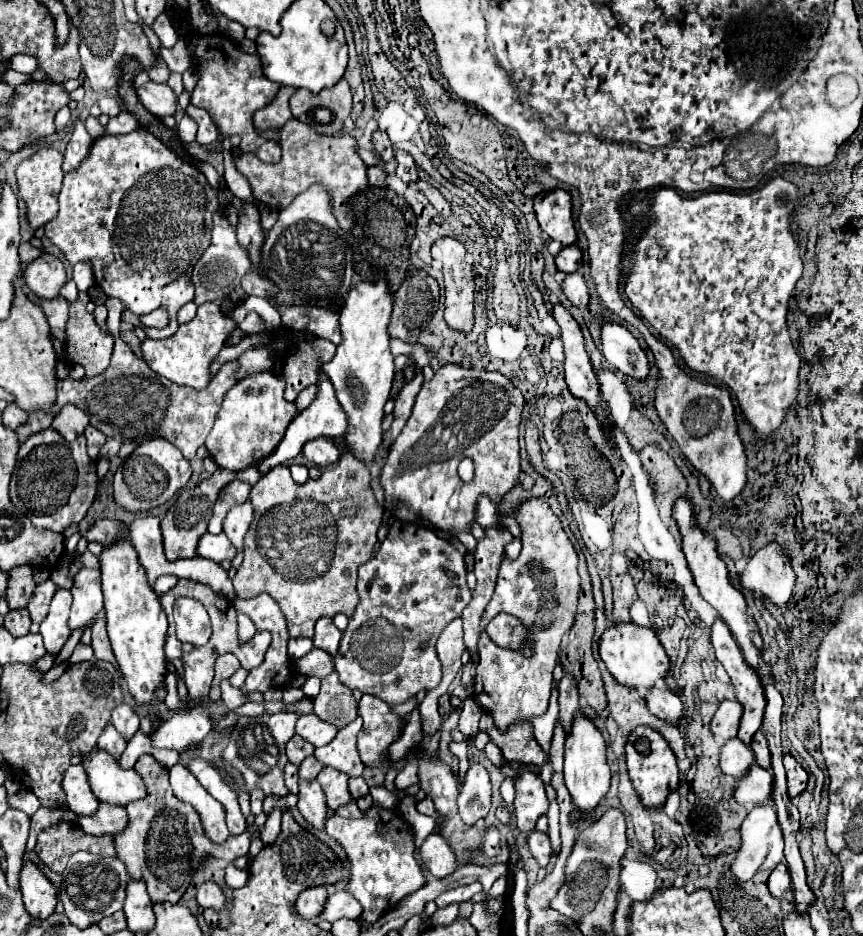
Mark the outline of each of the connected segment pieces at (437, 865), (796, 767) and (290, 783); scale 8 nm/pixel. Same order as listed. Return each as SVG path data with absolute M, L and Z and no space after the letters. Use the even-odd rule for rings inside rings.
M440 833L428 835L420 847L420 853L422 853L424 865L430 869L430 873L436 879L448 877L458 869L458 859L456 859L454 849L450 847L448 839Z
M784 755L784 767L786 767L786 777L788 777L788 795L798 797L806 789L808 773L792 755Z
M288 763L286 765L286 771L284 771L284 783L288 787L290 793L296 793L298 791L298 767Z

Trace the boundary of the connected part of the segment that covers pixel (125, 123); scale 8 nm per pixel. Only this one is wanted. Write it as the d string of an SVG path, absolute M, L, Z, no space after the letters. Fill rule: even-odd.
M120 111L120 115L118 115L118 117L112 117L112 119L108 121L108 125L106 125L106 133L108 133L108 135L130 133L130 131L134 131L136 127L138 127L138 121L136 121L130 113Z

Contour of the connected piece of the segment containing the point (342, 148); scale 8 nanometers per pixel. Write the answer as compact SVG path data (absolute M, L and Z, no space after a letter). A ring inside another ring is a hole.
M290 119L280 129L280 145L282 145L282 159L276 165L262 163L256 155L240 155L236 159L236 167L242 175L248 177L252 185L252 195L260 203L272 207L272 209L284 209L288 207L296 195L310 189L312 185L324 185L332 203L332 213L336 215L338 225L344 231L352 229L352 211L348 209L348 199L356 195L358 191L364 191L368 187L366 177L366 165L354 151L356 139L348 133L338 135L316 135L308 125L300 123L298 119Z

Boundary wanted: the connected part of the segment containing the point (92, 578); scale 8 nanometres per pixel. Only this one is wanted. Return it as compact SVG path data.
M80 567L80 571L74 575L74 585L70 593L74 601L72 601L72 613L68 625L74 631L88 625L104 609L100 571L90 567Z

